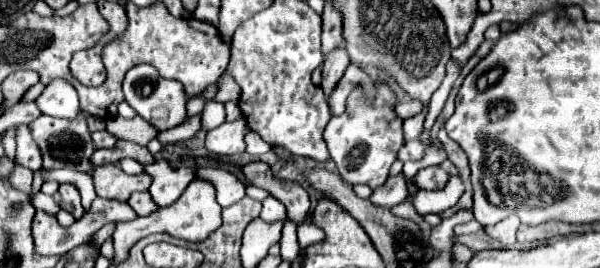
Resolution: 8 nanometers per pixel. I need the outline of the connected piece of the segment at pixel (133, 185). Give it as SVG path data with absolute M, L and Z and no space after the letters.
M105 164L105 166L95 166L93 184L95 184L97 196L127 202L127 198L133 192L147 190L147 186L151 186L151 178L147 178L147 174L129 176L119 166Z

